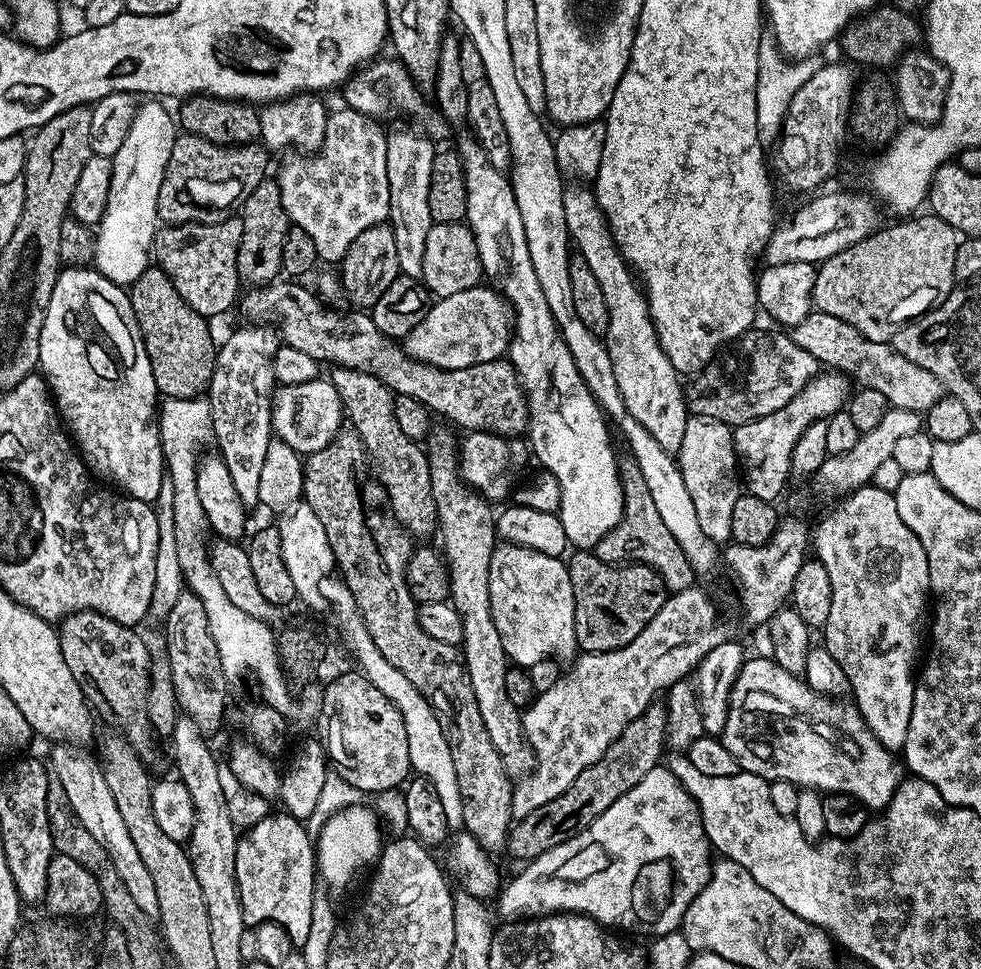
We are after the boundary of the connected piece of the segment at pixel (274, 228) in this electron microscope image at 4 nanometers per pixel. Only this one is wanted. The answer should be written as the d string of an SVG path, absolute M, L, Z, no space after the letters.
M265 178L250 190L250 194L242 202L242 242L238 242L238 274L241 281L248 286L263 286L273 283L282 272L282 245L286 242L286 234L290 221L286 214L286 206L282 204L282 190L275 179Z

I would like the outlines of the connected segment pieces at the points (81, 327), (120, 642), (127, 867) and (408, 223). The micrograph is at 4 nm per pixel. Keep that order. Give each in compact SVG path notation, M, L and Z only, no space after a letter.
M68 266L60 273L54 286L54 294L50 294L50 306L46 310L46 318L42 322L42 334L40 335L40 362L39 371L48 386L54 403L74 441L83 461L88 465L93 473L105 476L108 480L113 480L121 493L132 496L136 500L141 500L147 504L155 505L158 498L158 490L166 478L166 465L164 463L164 451L160 445L160 425L154 422L154 417L158 412L158 393L154 382L154 370L150 370L150 358L146 354L146 346L140 340L140 331L136 315L132 309L131 295L121 285L110 282L101 272L96 271L92 266Z
M75 612L59 621L58 631L62 658L66 658L66 666L70 666L70 674L74 674L74 682L82 690L84 699L88 701L93 713L100 716L108 724L113 724L115 731L129 740L133 750L142 758L148 758L152 752L153 733L150 731L148 715L144 709L148 703L148 666L150 657L145 637L136 633L135 627L114 622L108 616L97 612Z
M56 742L51 745L51 773L58 782L62 782L62 790L66 790L66 798L70 798L70 806L74 806L74 814L78 814L78 822L102 842L106 854L110 854L110 862L118 869L126 890L130 890L130 898L138 902L138 907L147 916L158 917L158 894L154 894L154 882L150 879L150 870L142 863L138 849L134 846L130 834L126 834L126 822L122 822L122 814L118 814L118 805L114 803L114 794L110 794L110 786L106 786L104 773L100 771L100 762L95 755L87 752L87 747L76 742Z
M416 132L387 133L386 182L390 182L390 210L388 220L398 245L398 266L405 276L422 274L422 254L426 254L426 234L434 223L430 214L430 170L434 166L437 149L428 136Z

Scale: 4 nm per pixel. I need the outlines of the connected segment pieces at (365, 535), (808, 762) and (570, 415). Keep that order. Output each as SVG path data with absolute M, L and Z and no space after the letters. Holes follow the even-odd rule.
M346 430L340 433L333 443L303 461L304 465L304 495L303 503L309 504L318 514L322 526L326 526L326 538L330 542L332 559L345 586L354 594L354 602L362 614L362 622L366 622L366 630L370 630L370 638L374 638L374 646L382 650L382 658L386 658L390 666L395 666L406 675L419 692L431 703L439 725L442 726L446 740L450 744L450 754L453 755L454 772L458 777L458 788L462 794L463 831L469 832L478 840L489 854L503 849L508 842L508 830L514 819L511 812L513 783L505 773L501 756L494 748L490 734L486 731L477 699L474 697L468 671L465 668L463 651L455 644L435 641L426 634L417 622L415 600L409 594L408 581L405 578L405 568L409 564L412 551L416 547L413 535L408 532L392 513L382 510L372 511L364 517L364 504L360 501L360 488L356 485L356 450L363 444L359 434ZM393 597L403 597L408 605L404 608L404 616L400 616L399 607L388 608L394 601Z
M764 656L745 659L730 690L730 706L722 739L726 750L734 754L740 771L760 776L769 782L785 780L801 790L815 788L821 794L845 792L869 810L884 809L901 782L901 765L897 757L885 750L878 738L874 738L855 703L844 705L839 699L815 692L806 679L795 672L782 670L775 660Z
M465 134L461 138L458 151L466 174L464 220L476 235L478 258L487 283L508 301L511 315L514 317L512 342L508 346L506 356L516 367L517 377L528 400L526 440L530 445L531 455L540 459L539 467L543 471L558 478L558 518L562 522L562 530L566 530L569 545L576 550L595 549L596 543L610 530L614 530L614 526L618 526L624 509L618 455L616 456L611 442L608 441L609 421L592 397L582 374L578 374L578 366L574 366L574 358L560 336L556 319L550 314L550 306L546 306L546 294L542 294L542 286L538 286L538 274L534 274L534 262L530 262L530 249L526 247L526 230L522 226L522 214L518 214L518 202L514 198L511 179L489 162L483 146L471 135Z

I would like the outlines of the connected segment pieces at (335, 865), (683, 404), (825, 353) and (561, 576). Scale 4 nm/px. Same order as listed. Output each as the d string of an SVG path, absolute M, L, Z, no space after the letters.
M353 806L338 810L314 836L316 870L323 887L329 893L342 891L363 868L371 869L380 859L382 821L371 807L364 807Z
M572 186L564 189L564 205L566 206L566 226L568 227L568 235L571 243L574 245L575 251L582 258L586 258L586 262L590 266L590 270L594 270L594 278L598 278L598 282L602 286L602 294L606 294L606 310L608 311L608 331L603 336L604 346L610 354L610 366L614 366L614 378L618 378L618 390L622 390L622 402L626 402L626 410L634 418L638 418L638 422L642 422L642 426L646 426L646 430L650 430L650 435L658 441L662 446L662 450L673 454L679 453L680 443L682 442L682 434L686 430L686 422L690 415L688 411L688 402L686 399L685 389L680 388L681 377L674 370L674 366L670 362L670 358L666 358L666 354L662 350L662 346L658 342L658 334L656 333L656 324L652 320L652 315L648 312L648 298L644 295L644 289L638 283L637 277L634 275L633 269L630 267L624 255L620 253L620 249L616 247L612 232L608 228L608 219L605 218L603 210L598 206L595 191L588 186L580 186L584 188L572 188Z
M813 310L802 322L791 325L790 335L794 342L798 342L798 346L802 346L802 350L814 354L821 365L844 373L861 388L886 394L893 408L927 414L930 406L943 400L946 395L944 383L934 378L930 370L922 370L922 366L910 362L910 358L902 358L902 354L892 349L891 343L883 344L866 338L866 334L854 330L850 322L834 318L834 314Z
M497 543L492 552L490 566L490 610L498 634L502 634L504 653L513 665L530 670L534 662L549 658L557 661L571 661L577 655L578 645L574 630L574 586L570 586L567 563L561 557L542 554L533 548L523 548L520 544Z

